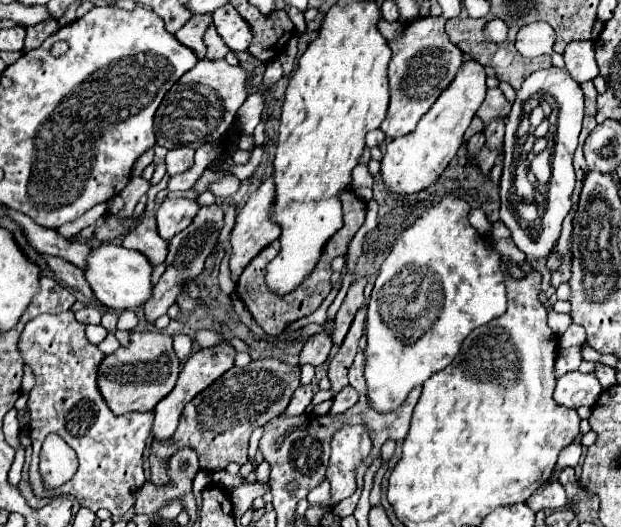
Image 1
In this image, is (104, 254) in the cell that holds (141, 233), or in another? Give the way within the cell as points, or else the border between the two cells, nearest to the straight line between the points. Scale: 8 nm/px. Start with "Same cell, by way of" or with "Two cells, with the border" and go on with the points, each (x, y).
Two cells, with the border (123, 244), (123, 247), (140, 251), (144, 256), (147, 256), (154, 268)

